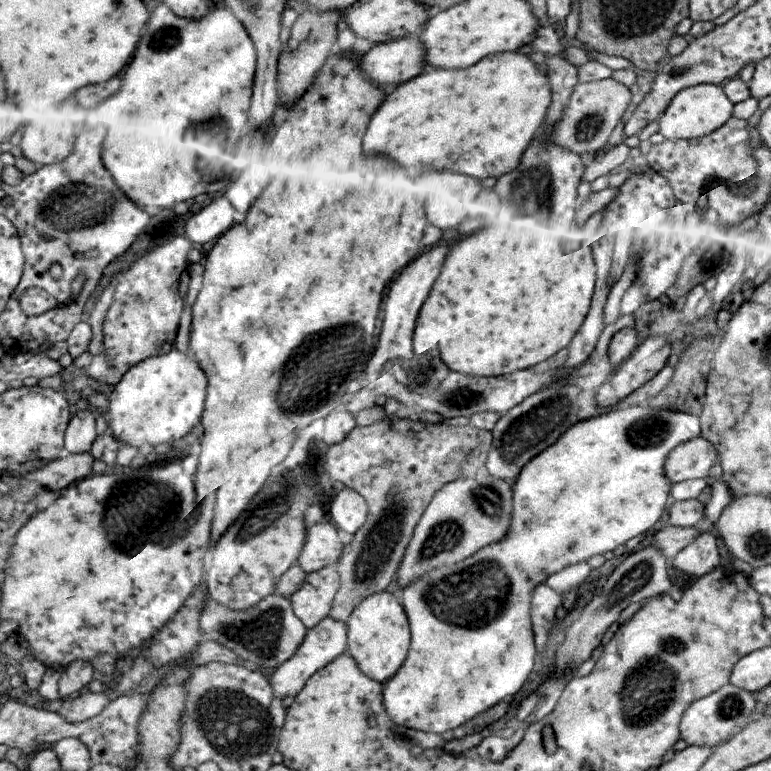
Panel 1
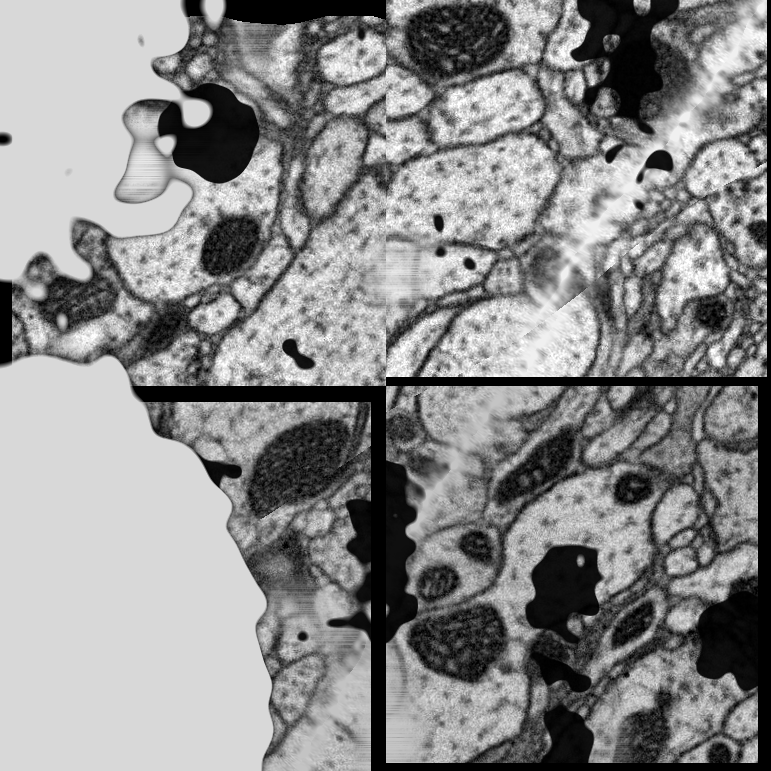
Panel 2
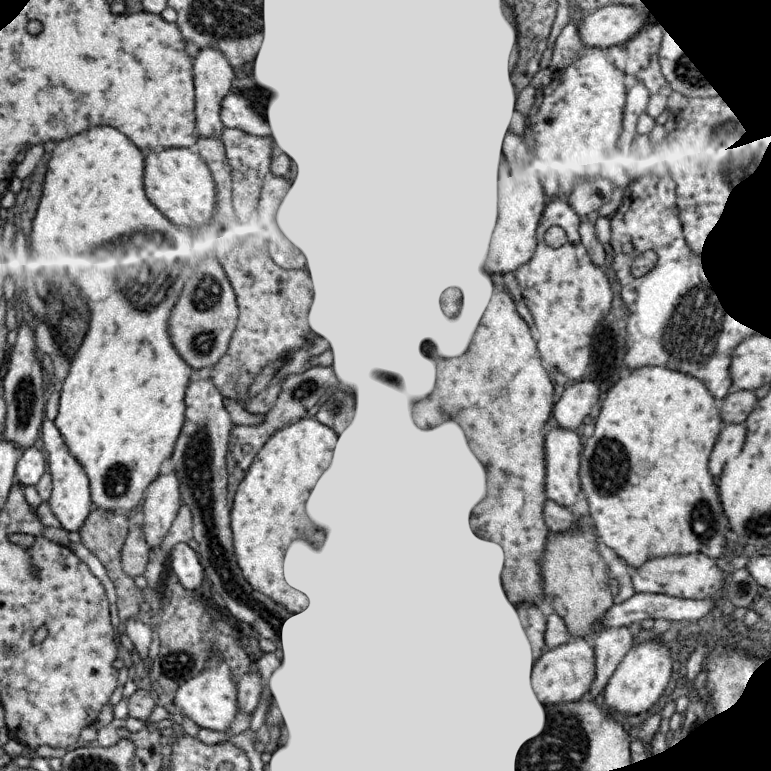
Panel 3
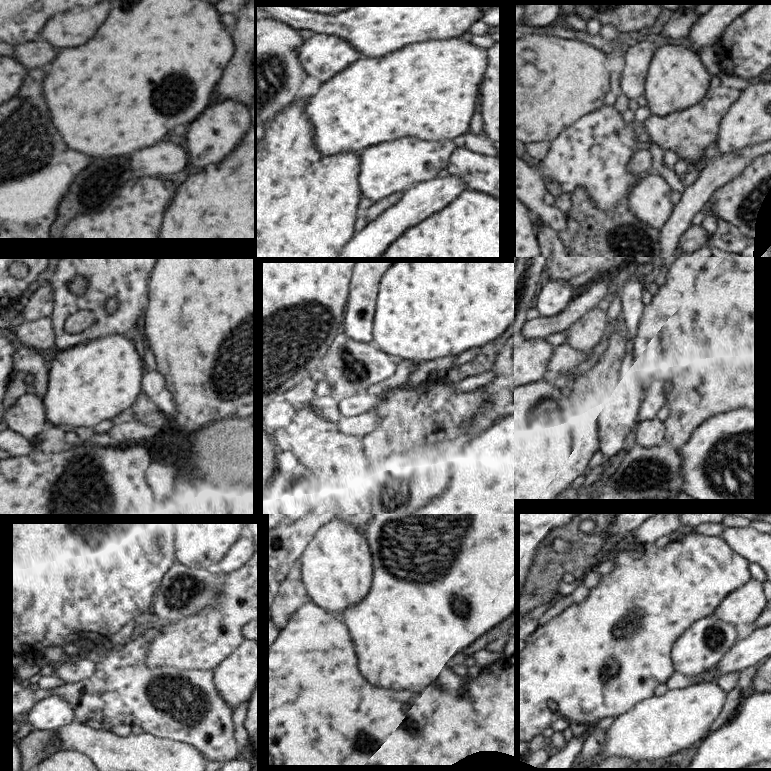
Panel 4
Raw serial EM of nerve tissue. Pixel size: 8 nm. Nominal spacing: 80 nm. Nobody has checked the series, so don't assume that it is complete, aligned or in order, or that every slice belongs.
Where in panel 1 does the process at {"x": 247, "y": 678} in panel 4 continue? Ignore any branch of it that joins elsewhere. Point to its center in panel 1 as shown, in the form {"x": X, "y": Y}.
{"x": 322, "y": 644}

